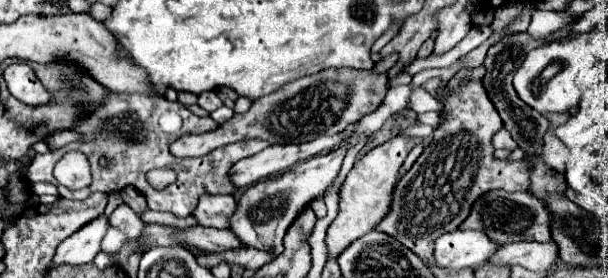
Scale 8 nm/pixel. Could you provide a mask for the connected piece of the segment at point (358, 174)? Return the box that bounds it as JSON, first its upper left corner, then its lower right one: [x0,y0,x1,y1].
[326,136,424,258]

